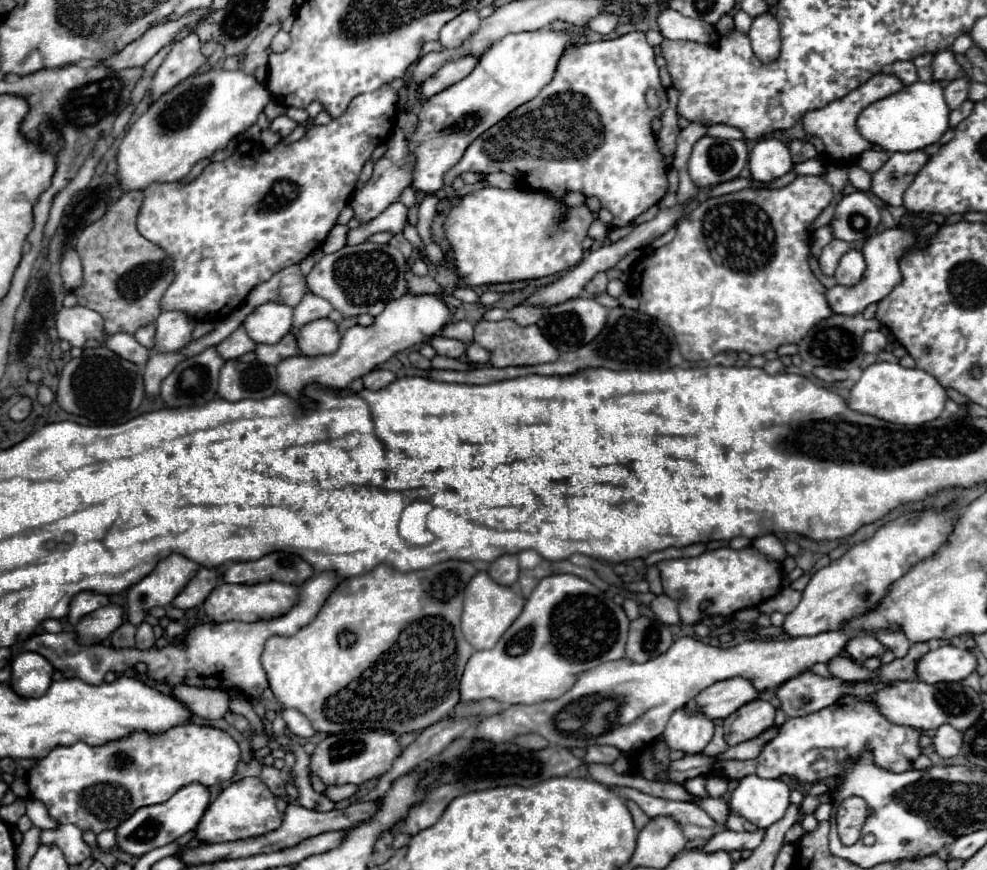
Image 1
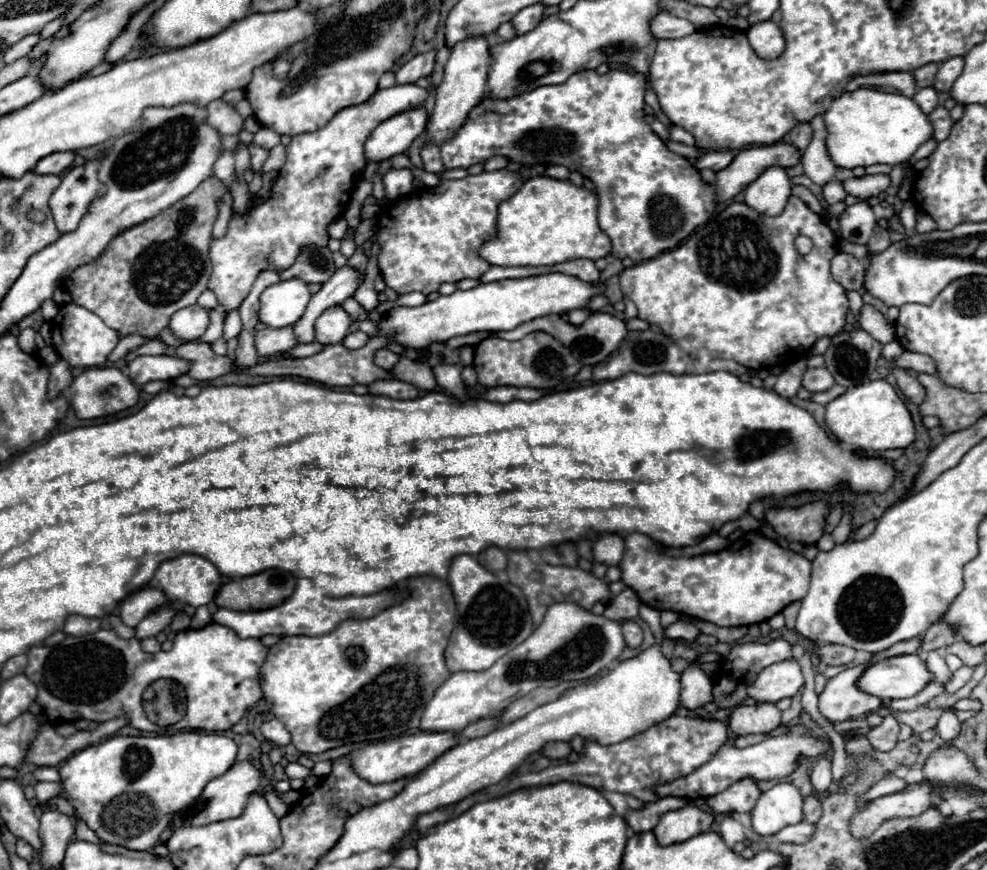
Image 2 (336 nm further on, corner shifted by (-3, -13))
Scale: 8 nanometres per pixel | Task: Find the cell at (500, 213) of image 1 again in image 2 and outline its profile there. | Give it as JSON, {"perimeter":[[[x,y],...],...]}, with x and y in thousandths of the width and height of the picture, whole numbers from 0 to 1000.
{"perimeter":[[[542,202],[534,207],[520,228],[506,237],[504,271],[487,283],[487,294],[495,303],[504,306],[556,306],[583,297],[613,297],[619,290],[619,276],[605,257],[605,234],[607,230],[603,221],[591,214],[583,214],[579,207]]]}

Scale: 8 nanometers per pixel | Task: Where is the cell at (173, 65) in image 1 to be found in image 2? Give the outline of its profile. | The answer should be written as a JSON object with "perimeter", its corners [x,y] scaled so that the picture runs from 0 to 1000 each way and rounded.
{"perimeter":[[[74,175],[50,177],[50,179],[46,179],[46,182],[42,182],[42,184],[37,186],[37,191],[33,193],[33,198],[35,198],[35,200],[42,200],[42,202],[46,202],[46,200],[62,200],[66,193],[72,191],[74,182],[76,182]]]}

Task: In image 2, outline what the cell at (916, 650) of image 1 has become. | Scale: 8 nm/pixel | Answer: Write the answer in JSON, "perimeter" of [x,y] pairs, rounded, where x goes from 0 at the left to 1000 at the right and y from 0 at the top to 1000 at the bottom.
{"perimeter":[[[951,713],[949,717],[945,717],[945,720],[937,726],[933,747],[935,747],[935,749],[941,749],[941,747],[957,745],[957,743],[966,740],[968,736],[970,736],[970,726],[968,726],[968,722],[961,720],[957,713]]]}

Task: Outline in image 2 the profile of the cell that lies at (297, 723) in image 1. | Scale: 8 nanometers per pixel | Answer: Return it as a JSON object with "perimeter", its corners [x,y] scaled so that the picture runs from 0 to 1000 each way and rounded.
{"perimeter":[[[275,825],[275,828],[266,830],[264,832],[264,844],[268,846],[268,851],[273,851],[279,857],[289,857],[289,855],[295,853],[295,846],[293,846],[291,837],[281,825]]]}

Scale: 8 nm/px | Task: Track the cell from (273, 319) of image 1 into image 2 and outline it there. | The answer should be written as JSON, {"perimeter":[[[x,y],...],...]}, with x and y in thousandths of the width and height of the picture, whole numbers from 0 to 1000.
{"perimeter":[[[287,322],[266,333],[264,338],[264,356],[262,368],[275,377],[287,377],[299,372],[311,349],[313,349],[313,331],[307,322]]]}

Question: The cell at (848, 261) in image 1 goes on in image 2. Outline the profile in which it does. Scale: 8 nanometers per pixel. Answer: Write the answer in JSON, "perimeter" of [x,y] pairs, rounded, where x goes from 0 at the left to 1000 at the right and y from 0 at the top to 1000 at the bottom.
{"perimeter":[[[876,349],[872,356],[872,366],[870,366],[870,375],[880,382],[889,393],[899,395],[903,391],[907,391],[907,377],[897,368],[897,363],[887,356],[884,352]]]}

